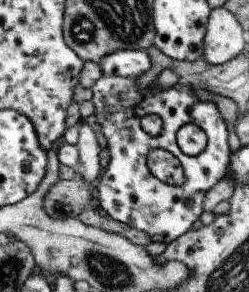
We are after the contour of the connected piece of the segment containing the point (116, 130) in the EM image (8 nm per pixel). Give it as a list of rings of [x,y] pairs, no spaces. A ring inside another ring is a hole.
[[[103,75],[92,87],[96,128],[102,143],[109,146],[111,154],[109,165],[95,185],[95,205],[113,220],[141,230],[152,242],[169,245],[188,232],[192,224],[200,219],[204,212],[205,195],[226,176],[232,154],[228,143],[229,132],[218,106],[213,102],[199,100],[191,87],[183,81],[157,92],[153,83],[147,88],[137,88],[137,79]],[[147,113],[154,113],[161,118],[163,128],[157,137],[141,128],[141,117]],[[188,123],[197,124],[207,136],[207,146],[198,156],[186,156],[176,142],[179,128]],[[155,148],[171,152],[180,161],[185,184],[169,185],[151,173],[147,165],[147,154]]]

